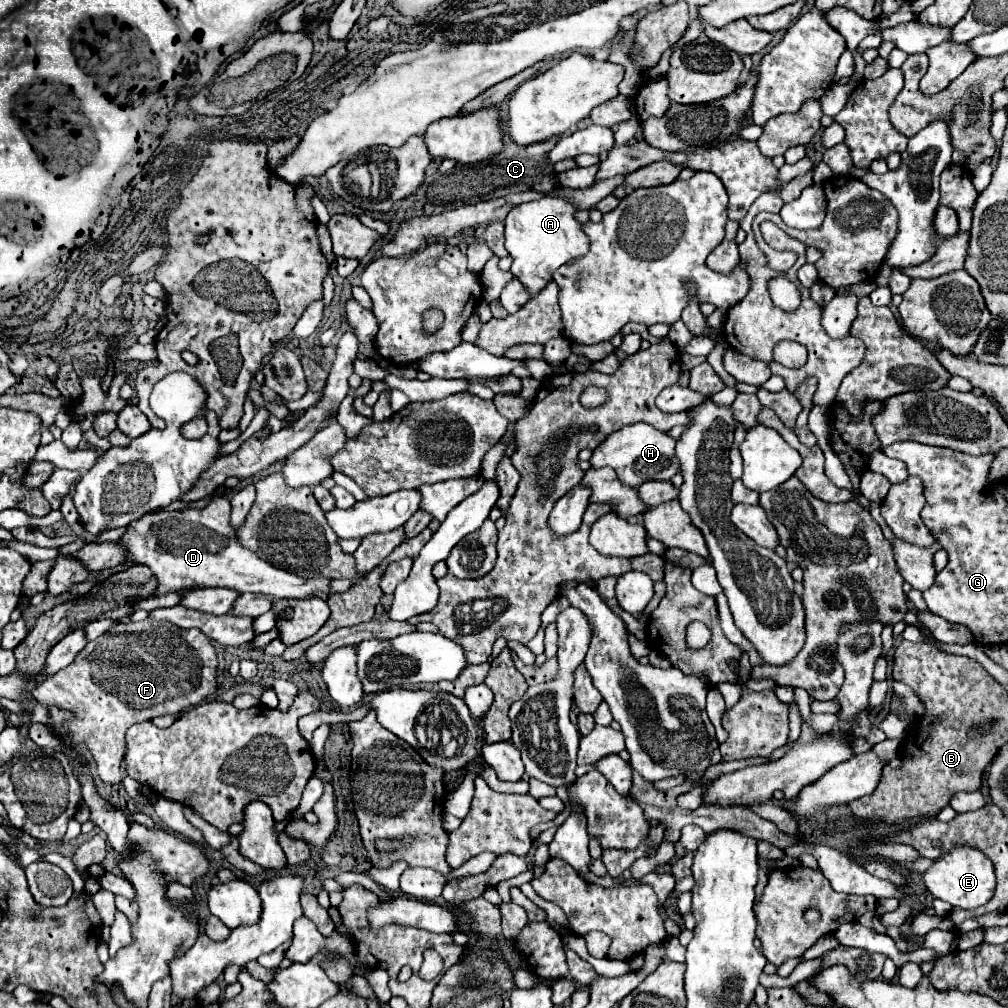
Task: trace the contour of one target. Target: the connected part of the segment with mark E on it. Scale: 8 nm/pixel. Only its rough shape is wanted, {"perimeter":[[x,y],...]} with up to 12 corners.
{"perimeter":[[952,849],[924,873],[926,889],[952,907],[992,899],[996,877],[978,849]]}

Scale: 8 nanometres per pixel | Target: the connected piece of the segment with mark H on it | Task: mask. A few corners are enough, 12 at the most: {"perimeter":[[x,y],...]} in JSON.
{"perimeter":[[648,423],[610,433],[590,465],[624,485],[672,479],[676,441]]}

